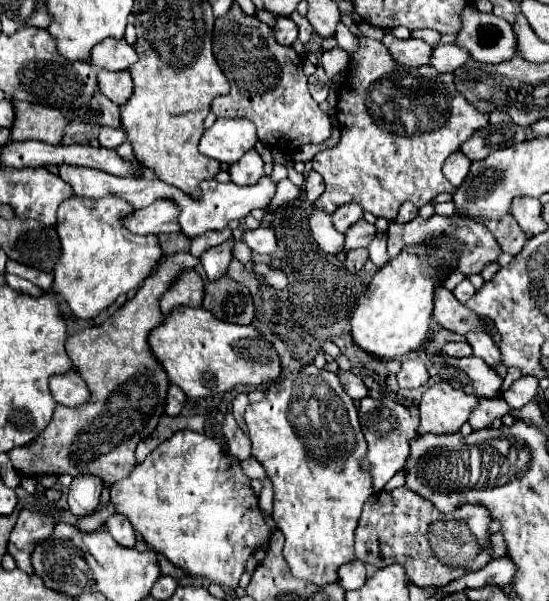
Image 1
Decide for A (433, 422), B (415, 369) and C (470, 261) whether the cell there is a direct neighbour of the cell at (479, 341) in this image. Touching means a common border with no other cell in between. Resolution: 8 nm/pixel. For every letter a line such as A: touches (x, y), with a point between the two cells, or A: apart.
A: apart
B: apart
C: apart

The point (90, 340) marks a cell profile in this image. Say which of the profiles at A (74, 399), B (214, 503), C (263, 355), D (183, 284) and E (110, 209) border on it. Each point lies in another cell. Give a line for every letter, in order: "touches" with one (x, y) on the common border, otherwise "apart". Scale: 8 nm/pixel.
A: touches (87, 388)
B: touches (124, 476)
C: touches (152, 352)
D: touches (167, 288)
E: touches (149, 275)

